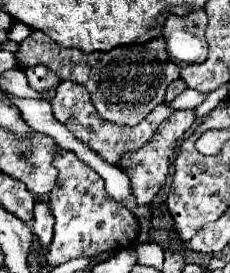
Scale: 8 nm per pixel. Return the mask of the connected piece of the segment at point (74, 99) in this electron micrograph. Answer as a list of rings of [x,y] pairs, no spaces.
[[[61,81],[61,85],[57,87],[57,95],[51,101],[53,105],[53,115],[57,121],[61,121],[79,141],[83,141],[85,145],[89,145],[95,153],[99,153],[107,163],[111,165],[121,165],[121,159],[125,153],[135,151],[137,147],[143,147],[145,143],[149,143],[151,135],[157,131],[157,127],[169,119],[169,115],[173,115],[173,109],[167,107],[167,103],[157,105],[139,125],[135,127],[121,127],[115,123],[109,123],[105,119],[101,119],[101,115],[97,113],[97,109],[93,107],[89,93],[85,91],[85,87],[81,87],[79,83],[73,81]]]

